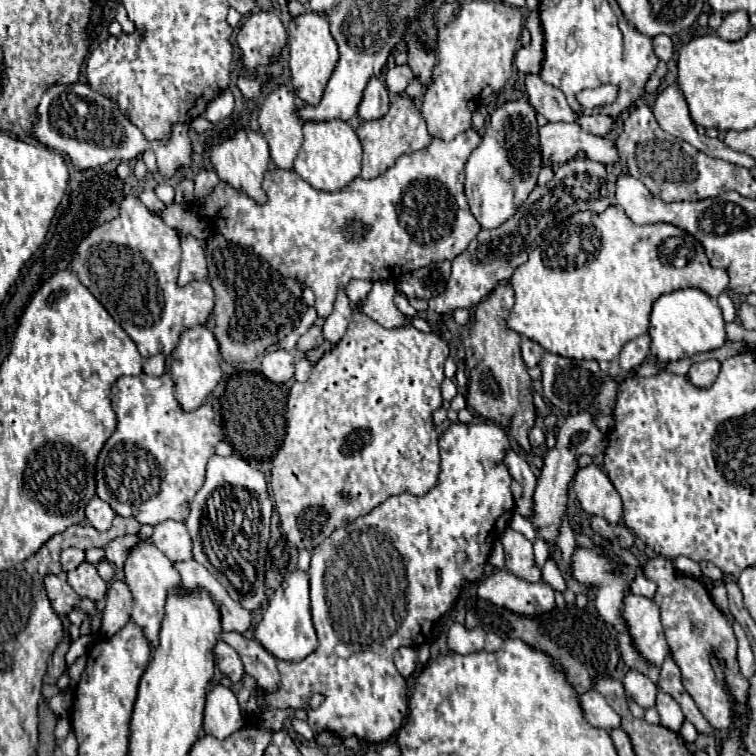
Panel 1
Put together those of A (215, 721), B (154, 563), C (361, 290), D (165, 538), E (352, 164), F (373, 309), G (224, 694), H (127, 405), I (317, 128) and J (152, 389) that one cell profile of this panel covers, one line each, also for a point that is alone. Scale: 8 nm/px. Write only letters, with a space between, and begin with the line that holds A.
A G
B
C
D
E I
F
H J

